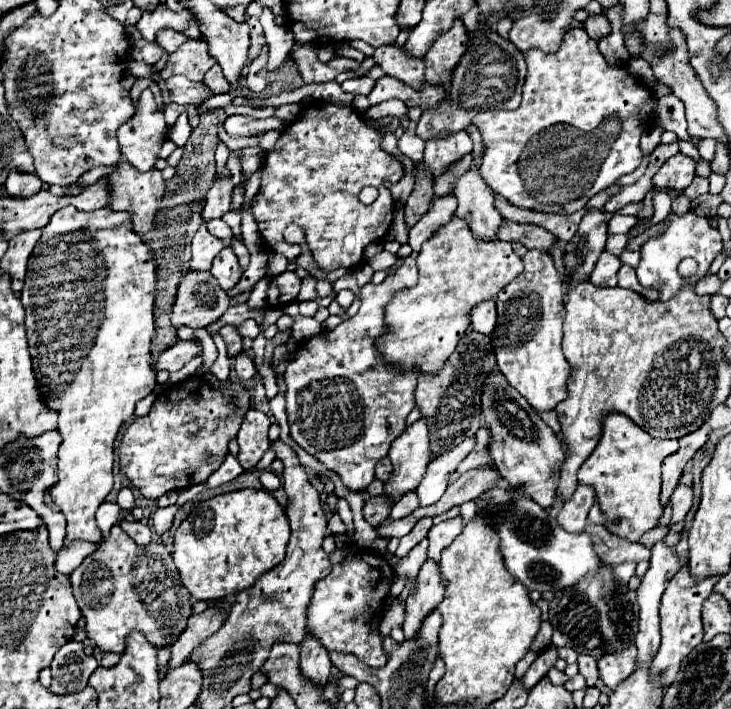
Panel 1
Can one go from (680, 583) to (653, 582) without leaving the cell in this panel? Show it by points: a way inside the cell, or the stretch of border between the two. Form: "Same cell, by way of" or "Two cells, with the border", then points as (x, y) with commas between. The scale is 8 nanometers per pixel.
Two cells, with the border (652, 662), (662, 645), (662, 635), (659, 626), (661, 598), (664, 596), (670, 579), (680, 571), (683, 565)

